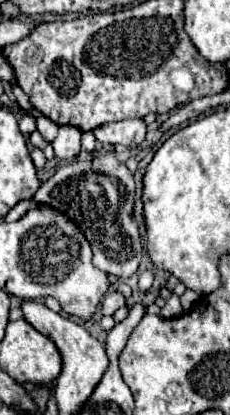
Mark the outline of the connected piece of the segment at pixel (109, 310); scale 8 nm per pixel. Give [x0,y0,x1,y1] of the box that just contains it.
[102,291,126,315]

